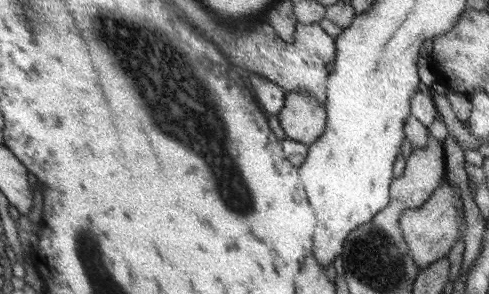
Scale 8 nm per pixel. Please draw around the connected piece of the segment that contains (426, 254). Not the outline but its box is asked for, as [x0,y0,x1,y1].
[401,183,466,269]

